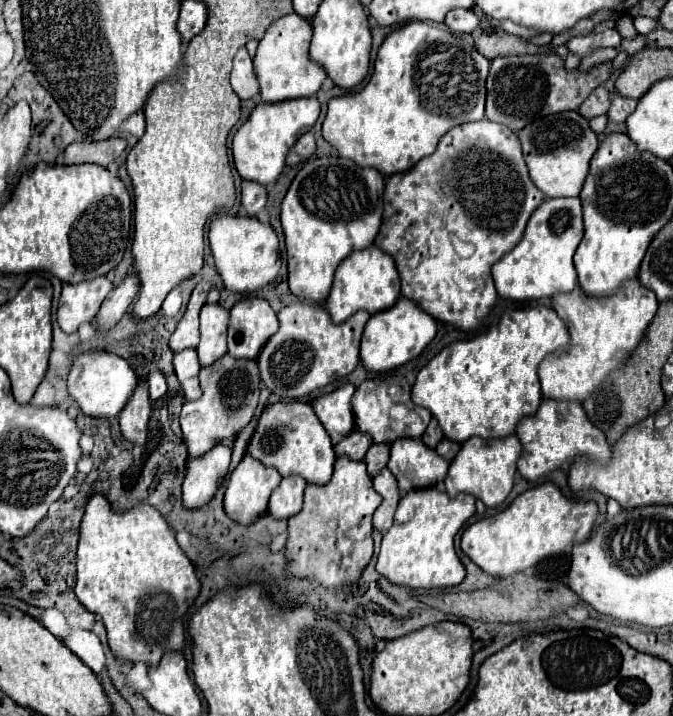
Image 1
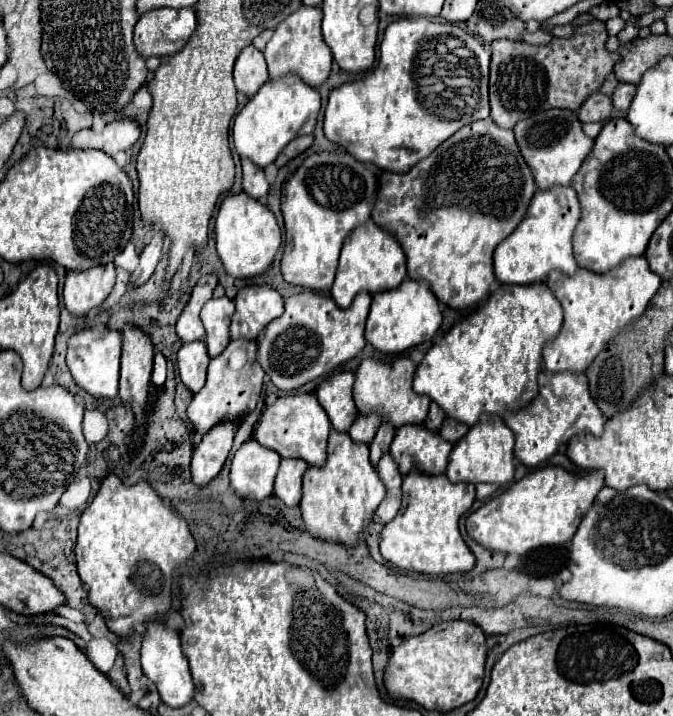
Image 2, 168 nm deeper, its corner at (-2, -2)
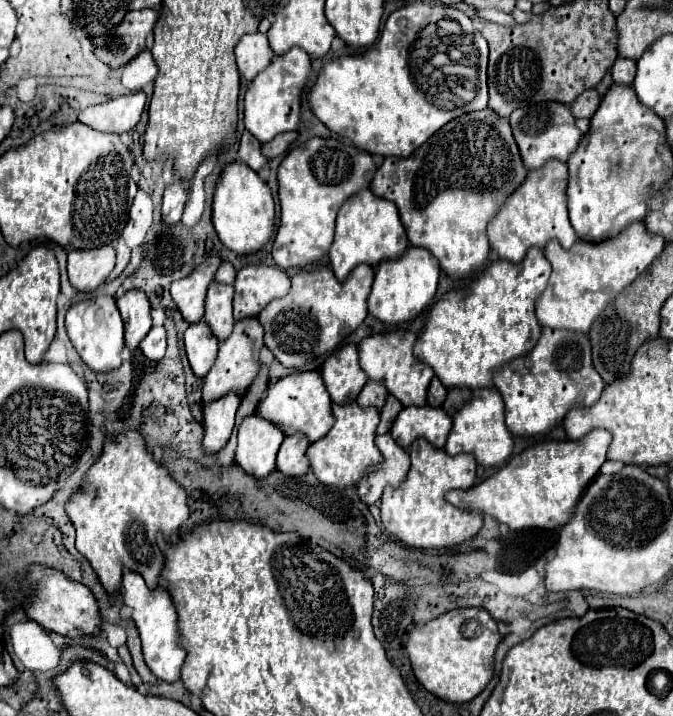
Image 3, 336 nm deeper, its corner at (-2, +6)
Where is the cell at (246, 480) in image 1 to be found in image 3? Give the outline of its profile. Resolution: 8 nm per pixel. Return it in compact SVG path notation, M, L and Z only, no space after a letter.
M259 415L245 417L239 425L235 463L247 475L263 479L275 469L275 457L283 439L283 433Z

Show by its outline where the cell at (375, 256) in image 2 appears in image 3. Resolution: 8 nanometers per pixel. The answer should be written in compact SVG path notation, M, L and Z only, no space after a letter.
M363 189L339 209L335 241L329 249L329 261L335 277L343 283L357 265L367 263L371 267L377 267L381 261L399 259L407 251L407 247L409 241L403 223L399 221L397 207L391 205L391 201L375 197L369 189Z

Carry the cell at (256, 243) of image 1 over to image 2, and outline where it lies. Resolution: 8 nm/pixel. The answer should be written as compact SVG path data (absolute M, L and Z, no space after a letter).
M245 191L227 195L219 207L215 219L215 241L217 253L225 265L225 271L233 277L255 277L269 269L273 257L281 245L281 229L275 215L259 201L249 197Z

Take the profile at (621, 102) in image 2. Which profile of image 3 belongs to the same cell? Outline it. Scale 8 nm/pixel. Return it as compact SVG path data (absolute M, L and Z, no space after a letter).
M617 59L613 69L613 81L621 83L621 85L631 85L635 79L635 61L631 59Z

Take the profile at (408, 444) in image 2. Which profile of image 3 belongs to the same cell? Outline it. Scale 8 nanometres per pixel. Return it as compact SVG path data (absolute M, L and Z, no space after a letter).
M403 407L391 427L391 437L397 445L407 449L415 439L427 439L435 449L443 449L451 431L451 419L443 409Z

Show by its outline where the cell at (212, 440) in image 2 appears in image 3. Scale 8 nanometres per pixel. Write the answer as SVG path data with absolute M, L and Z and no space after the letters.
M229 393L227 397L221 397L219 401L213 401L211 405L203 407L203 451L213 455L221 451L233 431L235 425L235 413L241 403L241 397L235 393Z

